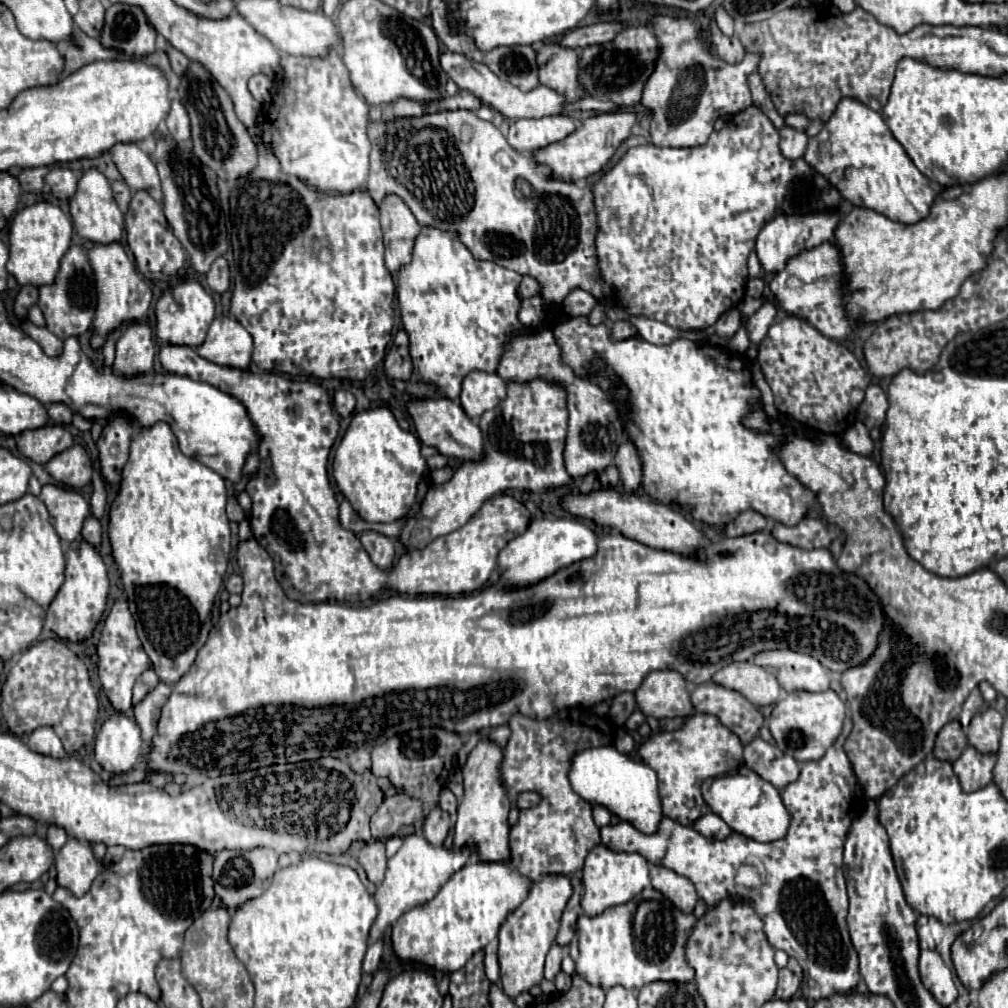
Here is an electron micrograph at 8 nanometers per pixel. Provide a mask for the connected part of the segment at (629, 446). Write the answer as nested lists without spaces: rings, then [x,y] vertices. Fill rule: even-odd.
[[[630,439],[624,441],[622,447],[618,447],[614,463],[620,469],[620,477],[622,477],[624,489],[626,491],[634,491],[642,481],[642,459],[638,455],[636,445]]]

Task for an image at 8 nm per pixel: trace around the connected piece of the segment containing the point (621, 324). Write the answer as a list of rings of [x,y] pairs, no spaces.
[[[614,321],[612,327],[610,327],[610,333],[612,333],[614,341],[622,341],[626,337],[634,337],[636,335],[636,327],[630,325],[628,321]]]

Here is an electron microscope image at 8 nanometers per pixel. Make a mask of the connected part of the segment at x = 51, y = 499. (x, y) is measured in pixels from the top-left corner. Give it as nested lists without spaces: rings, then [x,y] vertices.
[[[44,485],[40,499],[48,507],[58,537],[66,543],[76,541],[84,521],[90,517],[90,505],[86,499],[80,493],[58,485]]]

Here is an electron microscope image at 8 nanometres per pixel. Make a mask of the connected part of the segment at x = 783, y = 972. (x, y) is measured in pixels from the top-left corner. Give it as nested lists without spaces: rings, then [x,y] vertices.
[[[780,969],[780,981],[778,981],[778,989],[776,989],[776,997],[786,1001],[792,999],[800,989],[800,979],[790,971],[790,969]]]

